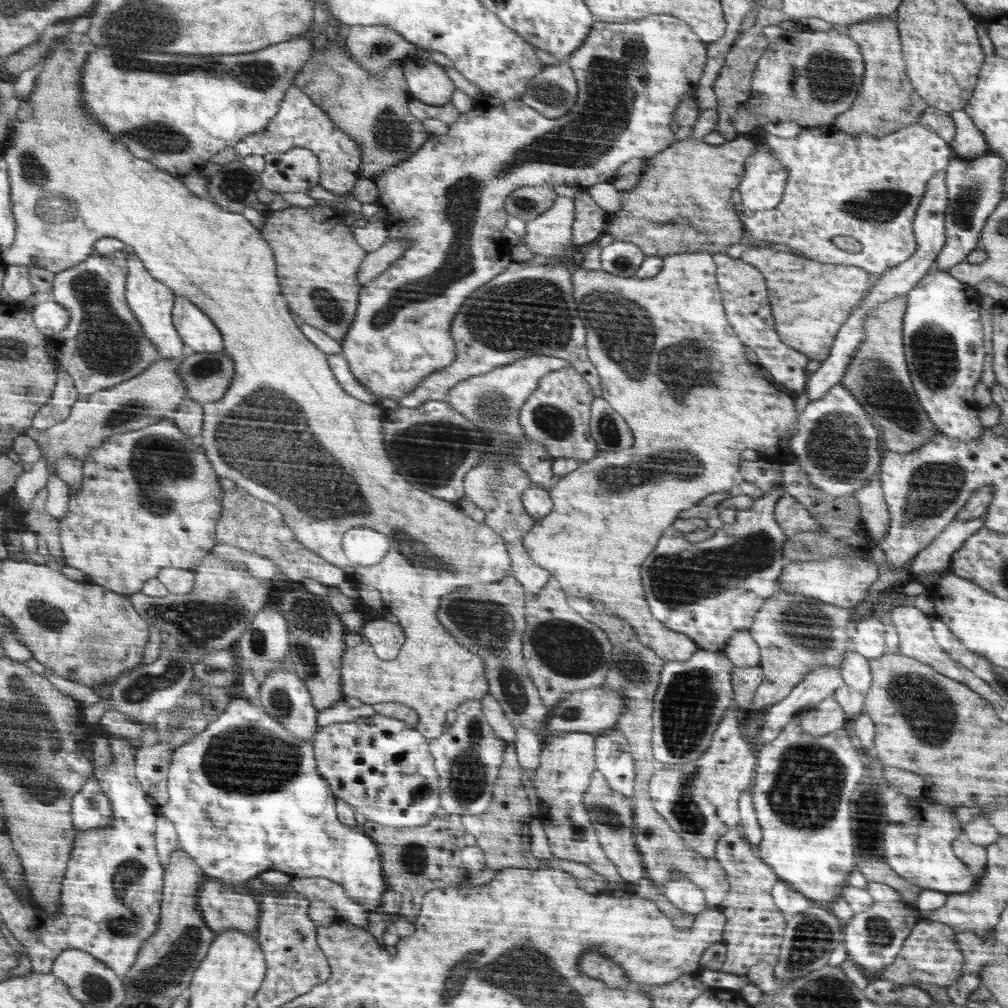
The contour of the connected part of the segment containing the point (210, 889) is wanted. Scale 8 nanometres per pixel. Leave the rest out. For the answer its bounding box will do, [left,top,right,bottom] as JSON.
[197,877,261,934]

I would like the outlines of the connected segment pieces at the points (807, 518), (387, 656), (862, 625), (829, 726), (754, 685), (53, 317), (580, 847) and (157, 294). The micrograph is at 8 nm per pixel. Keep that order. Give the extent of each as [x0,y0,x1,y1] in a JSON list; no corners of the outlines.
[[776,494,820,534],[360,617,404,661],[852,617,886,660],[801,695,846,737],[730,665,765,710],[31,301,69,336],[531,732,627,896],[125,256,185,360]]

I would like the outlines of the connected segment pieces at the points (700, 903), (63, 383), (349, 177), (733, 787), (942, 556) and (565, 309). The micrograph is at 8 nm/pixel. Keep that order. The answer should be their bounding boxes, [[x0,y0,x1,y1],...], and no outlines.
[[662,873,706,916],[32,371,80,431],[234,86,361,195],[649,707,757,858],[908,515,985,580],[398,261,602,409]]

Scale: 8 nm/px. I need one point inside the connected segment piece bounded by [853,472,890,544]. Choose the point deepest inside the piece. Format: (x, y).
(874, 511)

